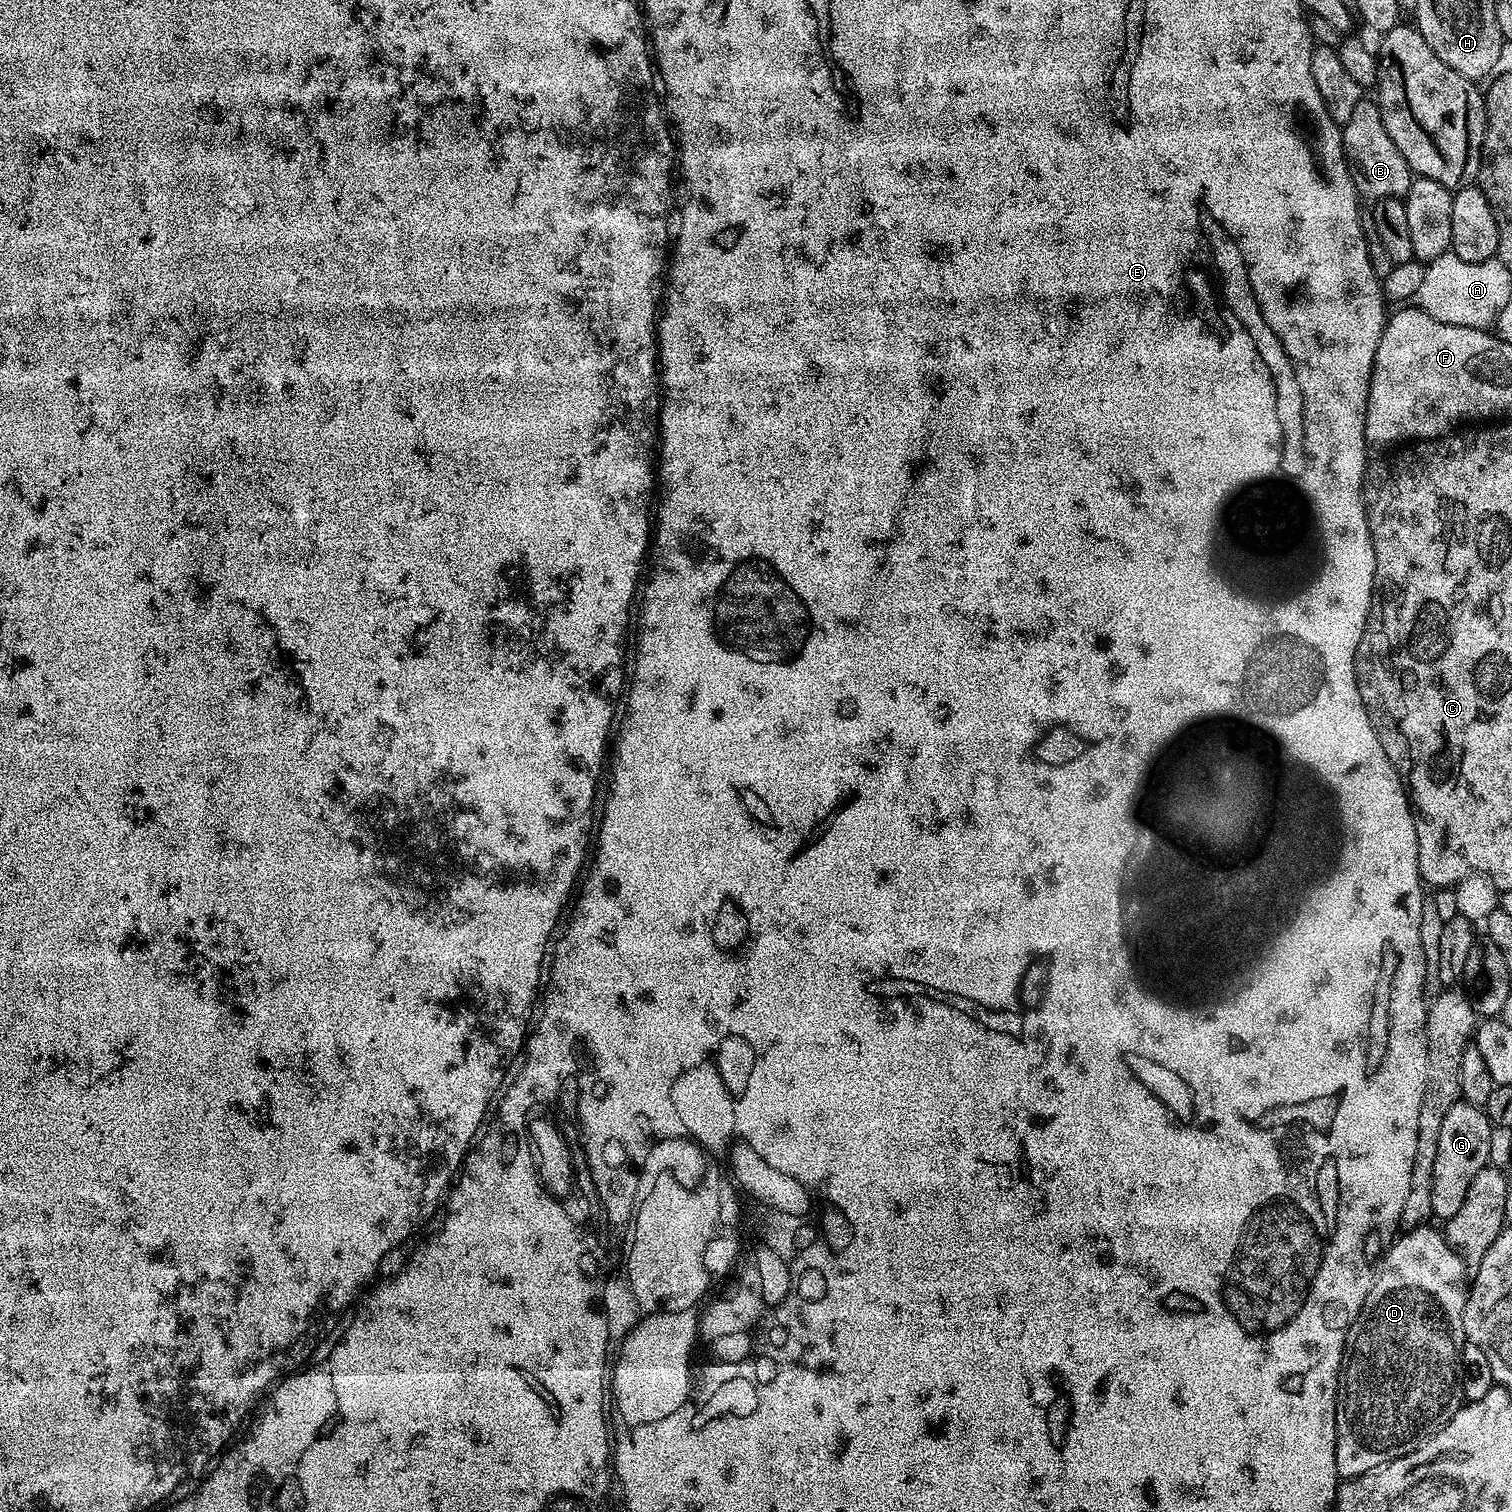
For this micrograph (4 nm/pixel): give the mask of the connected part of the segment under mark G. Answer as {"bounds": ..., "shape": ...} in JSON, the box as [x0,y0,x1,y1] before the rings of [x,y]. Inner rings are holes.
{"bounds":[1430,1103,1494,1222],"shape":[[[1458,1103],[1450,1106],[1446,1118],[1442,1118],[1442,1131],[1438,1133],[1438,1154],[1434,1158],[1434,1174],[1430,1186],[1432,1215],[1440,1222],[1447,1222],[1462,1210],[1462,1201],[1470,1182],[1474,1182],[1478,1170],[1489,1167],[1490,1134],[1494,1125],[1488,1120],[1485,1109],[1478,1104]]]}

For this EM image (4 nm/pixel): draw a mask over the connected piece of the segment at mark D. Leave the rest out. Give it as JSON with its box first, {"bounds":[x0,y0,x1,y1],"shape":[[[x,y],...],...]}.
{"bounds":[1336,1226,1466,1478],"shape":[[[1421,1226],[1405,1231],[1399,1238],[1393,1239],[1388,1245],[1375,1273],[1372,1289],[1348,1331],[1348,1341],[1344,1343],[1344,1361],[1340,1364],[1340,1390],[1336,1402],[1336,1475],[1340,1478],[1361,1476],[1386,1462],[1394,1462],[1414,1450],[1420,1444],[1425,1444],[1434,1433],[1450,1418],[1454,1418],[1456,1411],[1465,1403],[1464,1385],[1462,1383],[1462,1365],[1460,1354],[1464,1350],[1466,1337],[1464,1334],[1464,1301],[1466,1299],[1466,1269],[1464,1259],[1448,1245],[1439,1227]]]}

